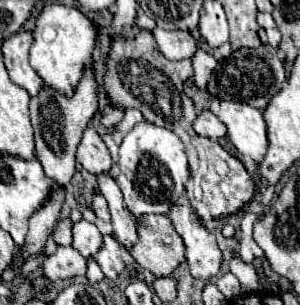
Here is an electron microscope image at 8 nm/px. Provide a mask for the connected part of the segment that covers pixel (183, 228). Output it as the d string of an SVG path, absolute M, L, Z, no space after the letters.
M172 205L172 209L166 215L170 217L176 233L184 239L186 261L188 261L192 277L210 279L210 277L218 275L220 263L222 263L222 253L216 245L214 233L206 231L200 225L200 219L192 213L190 207Z

